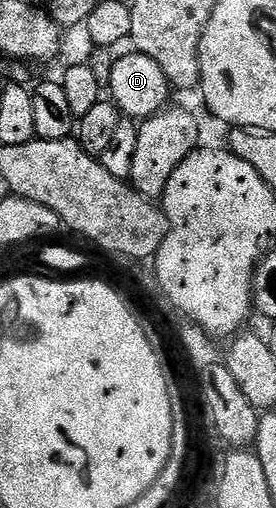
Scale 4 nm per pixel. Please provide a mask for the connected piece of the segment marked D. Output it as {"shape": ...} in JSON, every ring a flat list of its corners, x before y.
{"shape":[[137,53,129,54,119,54,112,65,108,94,114,98,115,104,100,101,82,119,77,120,76,138,89,155,101,157,104,149,108,149,112,136,116,134,116,129,124,116,135,121,151,119,171,102,172,88,168,77,164,77,164,69,160,69,160,65,152,61,152,57]]}

